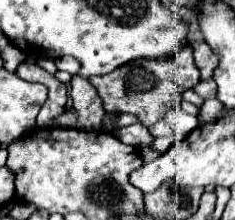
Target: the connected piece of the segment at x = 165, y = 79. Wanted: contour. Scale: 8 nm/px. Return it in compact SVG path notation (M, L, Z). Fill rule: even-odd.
M184 47L178 57L164 61L132 61L118 67L116 71L100 77L90 77L90 83L96 87L106 113L130 113L146 127L164 119L170 109L178 109L182 93L194 87L200 81L198 67L194 65L192 47Z

